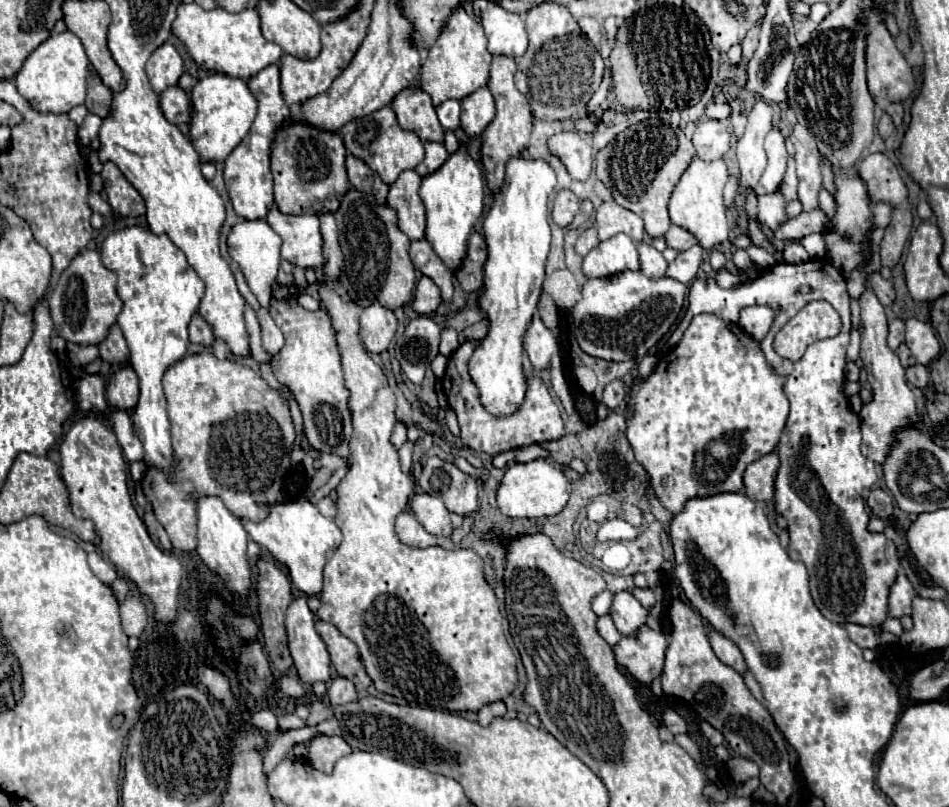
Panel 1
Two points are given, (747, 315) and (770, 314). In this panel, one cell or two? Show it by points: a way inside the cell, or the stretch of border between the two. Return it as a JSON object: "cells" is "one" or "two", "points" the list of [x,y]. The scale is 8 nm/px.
{"cells":"one","points":[[759,315]]}

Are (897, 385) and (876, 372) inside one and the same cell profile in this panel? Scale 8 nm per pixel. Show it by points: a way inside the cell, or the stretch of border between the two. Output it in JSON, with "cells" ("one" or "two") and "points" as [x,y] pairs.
{"cells":"one","points":[[897,379]]}

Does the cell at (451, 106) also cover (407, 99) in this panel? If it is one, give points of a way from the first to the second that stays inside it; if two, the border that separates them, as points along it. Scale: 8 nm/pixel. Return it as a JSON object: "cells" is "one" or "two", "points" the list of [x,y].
{"cells":"two","points":[[435,105],[436,118],[439,118],[441,125],[444,127],[444,130]]}

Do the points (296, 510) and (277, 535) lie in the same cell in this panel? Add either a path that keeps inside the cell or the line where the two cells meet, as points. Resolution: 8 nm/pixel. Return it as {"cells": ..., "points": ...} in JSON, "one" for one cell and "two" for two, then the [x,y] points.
{"cells":"one","points":[[293,526]]}

